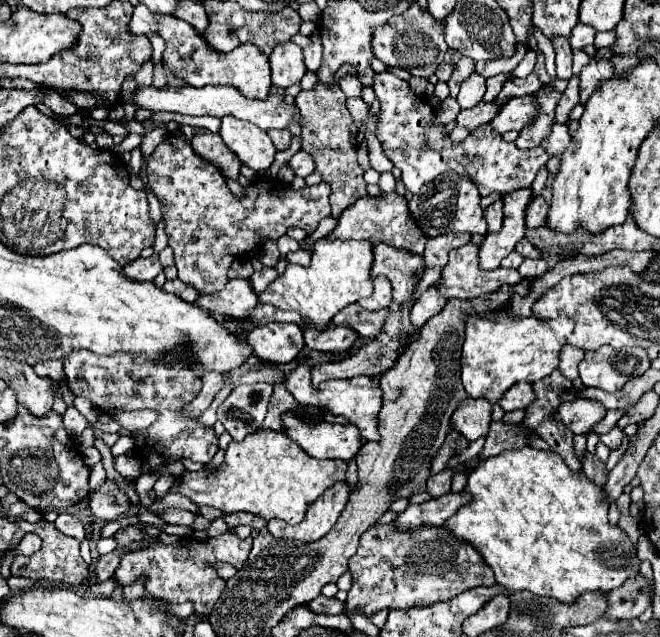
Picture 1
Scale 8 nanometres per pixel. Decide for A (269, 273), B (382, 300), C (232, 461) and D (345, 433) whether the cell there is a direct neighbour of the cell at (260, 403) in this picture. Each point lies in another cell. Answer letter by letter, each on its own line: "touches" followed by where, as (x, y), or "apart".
A: apart
B: apart
C: touches (245, 436)
D: apart

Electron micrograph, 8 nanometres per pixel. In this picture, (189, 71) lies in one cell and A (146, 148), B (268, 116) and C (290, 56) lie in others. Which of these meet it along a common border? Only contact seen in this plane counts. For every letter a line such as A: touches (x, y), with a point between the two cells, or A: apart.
A: apart
B: touches (221, 84)
C: touches (270, 71)

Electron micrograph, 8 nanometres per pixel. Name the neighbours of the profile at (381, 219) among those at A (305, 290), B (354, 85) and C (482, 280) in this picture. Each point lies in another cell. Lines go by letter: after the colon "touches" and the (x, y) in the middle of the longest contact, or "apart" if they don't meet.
A: touches (348, 239)
B: apart
C: apart

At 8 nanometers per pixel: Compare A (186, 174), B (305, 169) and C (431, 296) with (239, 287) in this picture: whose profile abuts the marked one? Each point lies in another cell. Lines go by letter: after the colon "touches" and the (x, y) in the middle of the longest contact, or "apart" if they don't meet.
A: touches (215, 291)
B: apart
C: apart

